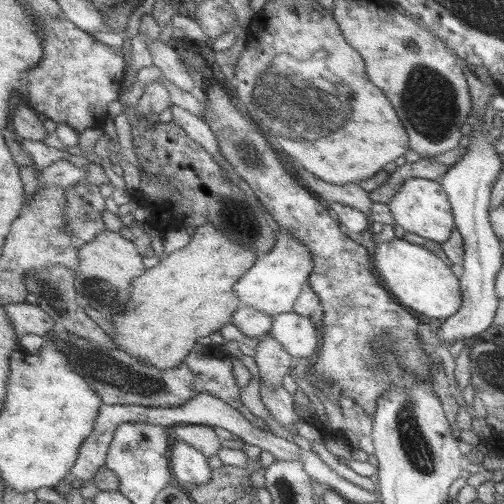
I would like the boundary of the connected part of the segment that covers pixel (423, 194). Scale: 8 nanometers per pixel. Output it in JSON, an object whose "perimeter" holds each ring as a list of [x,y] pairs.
{"perimeter":[[[412,178],[404,183],[404,188],[394,196],[389,204],[395,224],[407,232],[419,234],[428,240],[448,242],[457,230],[455,211],[443,184],[436,179]]]}

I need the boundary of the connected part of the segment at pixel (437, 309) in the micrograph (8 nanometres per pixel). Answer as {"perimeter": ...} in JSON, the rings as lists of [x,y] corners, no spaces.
{"perimeter":[[[396,236],[391,241],[378,241],[375,268],[387,288],[404,302],[404,306],[426,314],[426,318],[449,319],[463,308],[464,292],[461,278],[435,251]]]}

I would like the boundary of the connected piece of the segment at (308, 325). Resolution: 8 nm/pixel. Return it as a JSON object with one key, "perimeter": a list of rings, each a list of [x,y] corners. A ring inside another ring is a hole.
{"perimeter":[[[294,311],[278,315],[269,332],[297,359],[306,359],[320,346],[320,334],[315,319]]]}

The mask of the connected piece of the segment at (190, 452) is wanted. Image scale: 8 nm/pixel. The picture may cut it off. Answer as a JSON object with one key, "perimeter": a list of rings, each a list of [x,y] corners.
{"perimeter":[[[174,441],[171,459],[174,474],[182,486],[208,484],[212,480],[214,469],[208,456],[191,443]]]}

